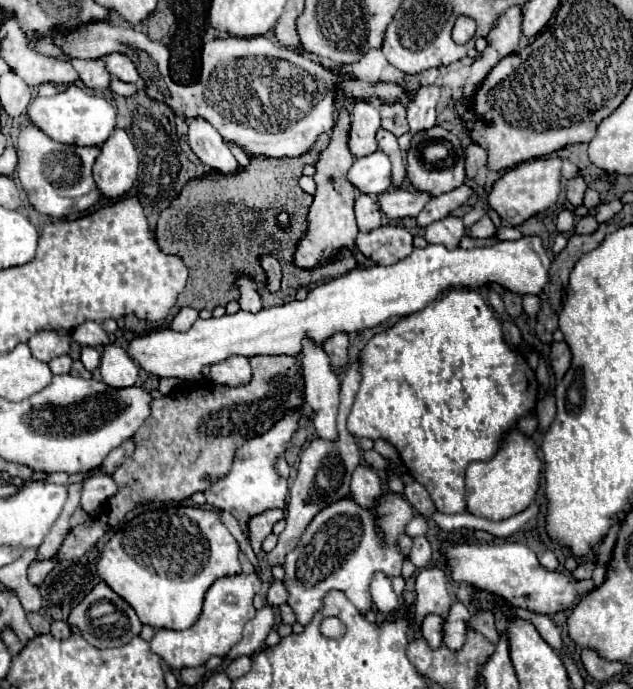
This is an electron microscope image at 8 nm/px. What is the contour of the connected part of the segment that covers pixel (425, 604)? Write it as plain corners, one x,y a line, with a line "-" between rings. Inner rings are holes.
421,568
415,576
417,602
415,624
419,626
427,614
447,616
451,610
451,598
447,594
447,572
443,568

